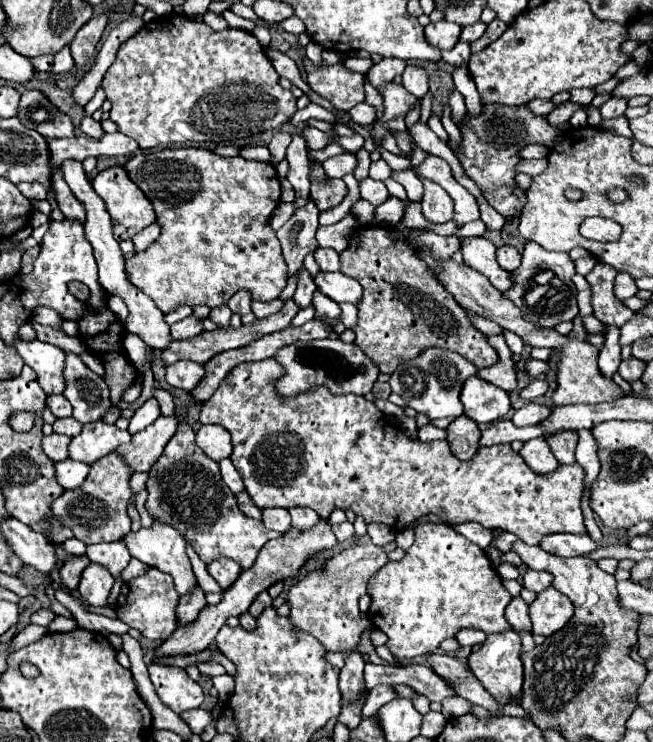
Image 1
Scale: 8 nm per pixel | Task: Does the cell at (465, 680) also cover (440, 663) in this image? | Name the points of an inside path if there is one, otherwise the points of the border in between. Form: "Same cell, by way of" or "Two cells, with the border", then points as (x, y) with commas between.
Same cell, by way of (449, 661)

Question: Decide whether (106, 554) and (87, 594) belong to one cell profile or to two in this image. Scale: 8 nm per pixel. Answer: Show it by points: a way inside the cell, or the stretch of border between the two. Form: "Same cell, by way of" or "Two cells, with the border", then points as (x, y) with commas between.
Two cells, with the border (92, 562), (100, 563), (107, 567), (114, 579), (116, 579), (108, 598), (108, 604)

